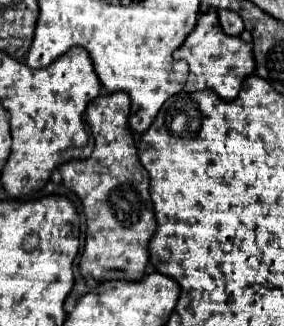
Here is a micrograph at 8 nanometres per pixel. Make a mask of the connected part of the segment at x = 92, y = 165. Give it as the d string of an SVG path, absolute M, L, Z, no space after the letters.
M125 91L101 93L93 99L87 105L87 123L95 137L95 149L89 159L75 159L61 165L63 185L79 195L87 215L85 251L79 269L83 277L97 281L111 277L113 269L125 271L129 279L141 279L149 263L149 239L157 229L149 199L149 179L139 163L135 137L129 127L129 111L131 99Z

